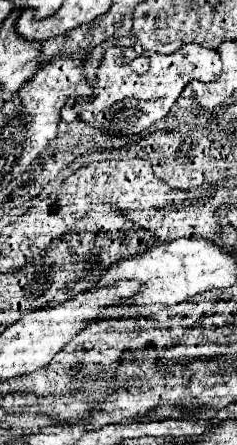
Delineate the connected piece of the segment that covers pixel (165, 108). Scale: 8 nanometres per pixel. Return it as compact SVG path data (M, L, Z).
M185 45L179 51L171 53L171 55L159 55L155 51L147 51L149 57L149 69L143 75L135 75L133 81L137 81L137 101L145 101L151 99L151 95L155 97L153 101L163 101L161 109L157 107L157 113L169 113L171 103L177 101L179 93L185 89L185 85L193 79L199 81L213 81L217 79L217 75L221 73L221 57L215 49L207 49L201 45Z

